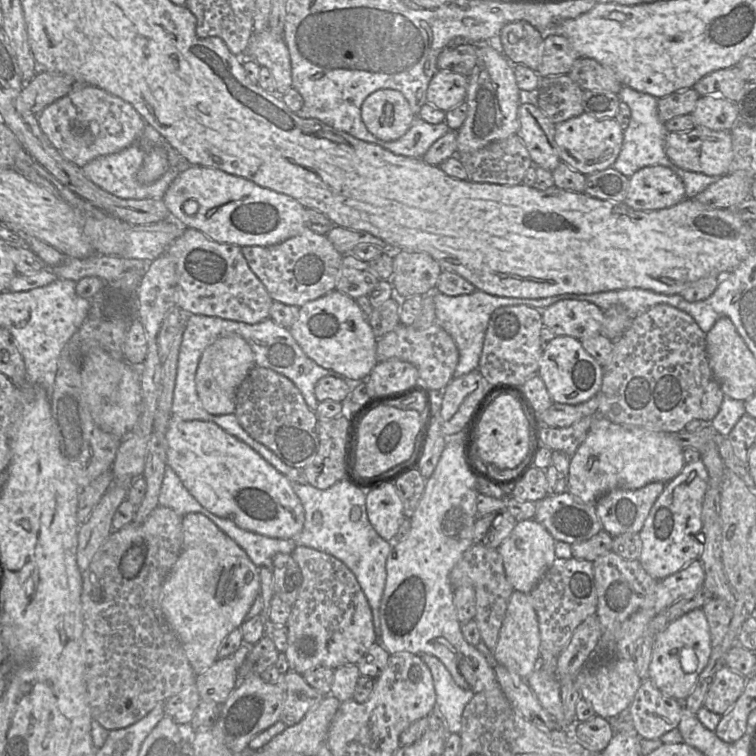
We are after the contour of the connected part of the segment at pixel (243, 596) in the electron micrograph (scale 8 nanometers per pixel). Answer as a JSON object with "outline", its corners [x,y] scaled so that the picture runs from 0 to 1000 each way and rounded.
{"outline":[[[249,679],[241,685],[241,728],[214,774],[212,803],[259,893],[286,876],[292,851],[324,821],[325,812],[345,783],[341,751],[320,725],[267,679]]]}

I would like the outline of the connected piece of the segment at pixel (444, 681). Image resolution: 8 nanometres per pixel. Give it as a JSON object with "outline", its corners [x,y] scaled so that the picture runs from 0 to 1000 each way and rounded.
{"outline":[[[554,865],[554,868],[571,892],[578,944],[590,956],[593,970],[608,971],[612,940],[628,918],[606,907],[578,869],[567,865]]]}

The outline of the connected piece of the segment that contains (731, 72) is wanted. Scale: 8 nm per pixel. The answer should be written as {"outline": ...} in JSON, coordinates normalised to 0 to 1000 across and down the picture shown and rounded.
{"outline":[[[966,89],[940,95],[929,102],[915,115],[926,127],[952,127],[967,135],[975,135],[988,107],[975,89]]]}

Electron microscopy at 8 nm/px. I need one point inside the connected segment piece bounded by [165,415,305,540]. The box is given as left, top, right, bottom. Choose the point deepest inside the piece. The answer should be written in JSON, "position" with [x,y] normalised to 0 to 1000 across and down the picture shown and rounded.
{"position":[302,632]}

